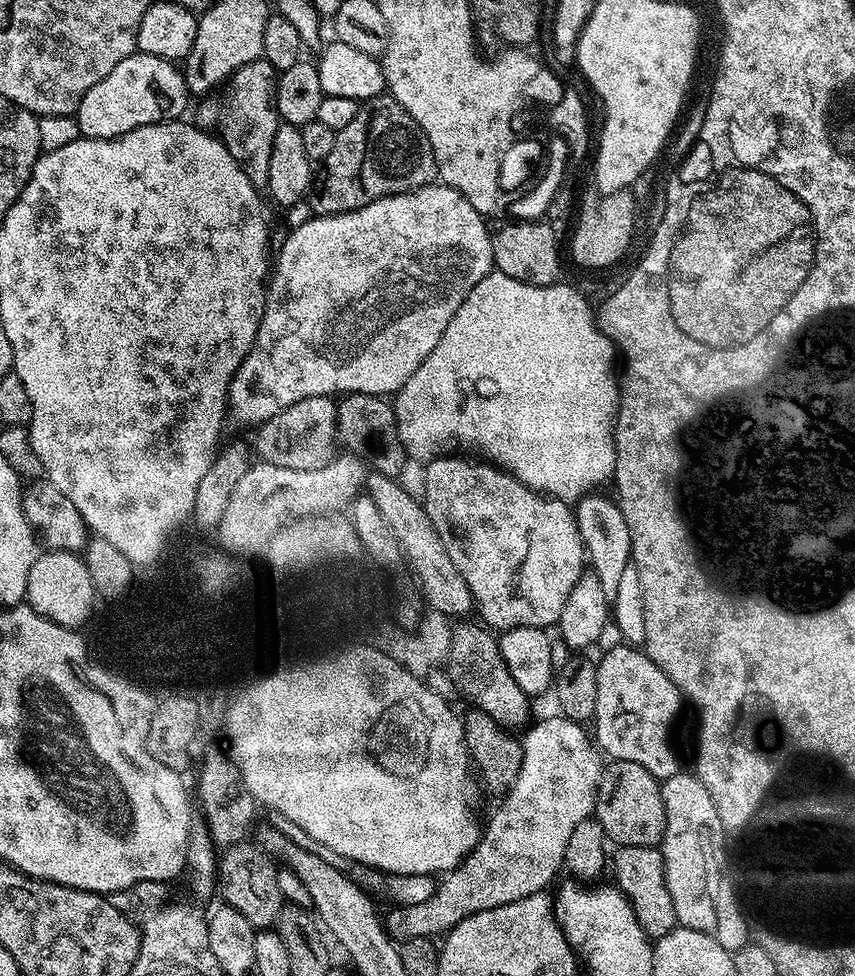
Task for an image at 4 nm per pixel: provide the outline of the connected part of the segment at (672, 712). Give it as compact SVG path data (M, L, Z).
M616 642L604 657L599 657L596 673L598 702L594 740L599 751L613 761L644 766L660 782L681 771L680 752L676 749L676 736L672 731L680 720L682 697L674 682L670 682L647 652L624 642Z

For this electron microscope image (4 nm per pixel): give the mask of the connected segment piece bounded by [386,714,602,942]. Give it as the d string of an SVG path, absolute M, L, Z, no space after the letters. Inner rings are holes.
M562 714L555 715L538 721L536 725L533 723L523 733L524 753L518 778L514 778L510 790L497 803L501 804L493 810L488 824L486 820L480 840L460 867L453 868L437 883L436 893L426 902L393 907L393 912L386 916L386 929L393 941L403 942L419 936L436 938L447 934L455 924L482 910L494 910L494 906L506 906L506 902L518 902L518 898L545 891L549 887L547 884L555 878L556 871L564 868L566 842L570 842L574 826L589 819L596 811L596 791L600 785L602 763L589 729L587 732L583 723L568 720Z

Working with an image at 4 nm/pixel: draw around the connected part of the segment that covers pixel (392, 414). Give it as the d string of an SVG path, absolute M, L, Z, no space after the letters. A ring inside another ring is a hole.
M349 392L336 405L336 427L339 439L349 453L372 459L371 467L383 476L399 477L406 465L404 447L398 438L396 409L383 396ZM344 400L344 401L343 401ZM369 456L369 457L368 457Z

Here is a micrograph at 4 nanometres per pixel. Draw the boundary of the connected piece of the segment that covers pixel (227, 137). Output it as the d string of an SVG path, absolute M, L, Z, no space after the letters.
M263 58L250 62L228 77L219 94L203 97L194 117L199 127L214 130L226 150L230 150L230 154L242 166L246 178L257 186L267 185L270 150L274 150L274 134L278 134L282 123L274 107L277 79L276 69L270 68Z

